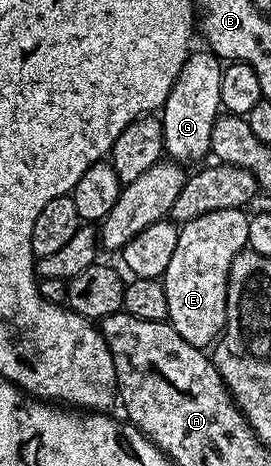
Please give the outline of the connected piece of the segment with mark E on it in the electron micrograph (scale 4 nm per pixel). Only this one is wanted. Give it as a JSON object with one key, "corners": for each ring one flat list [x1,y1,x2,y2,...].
{"corners":[[241,209,208,211,208,215,181,222,176,252,160,278,168,299,168,324,178,332,180,339,199,347,210,347,218,341,226,323,226,285,230,282,232,259,236,259,238,252,248,246,249,222,250,217]]}

